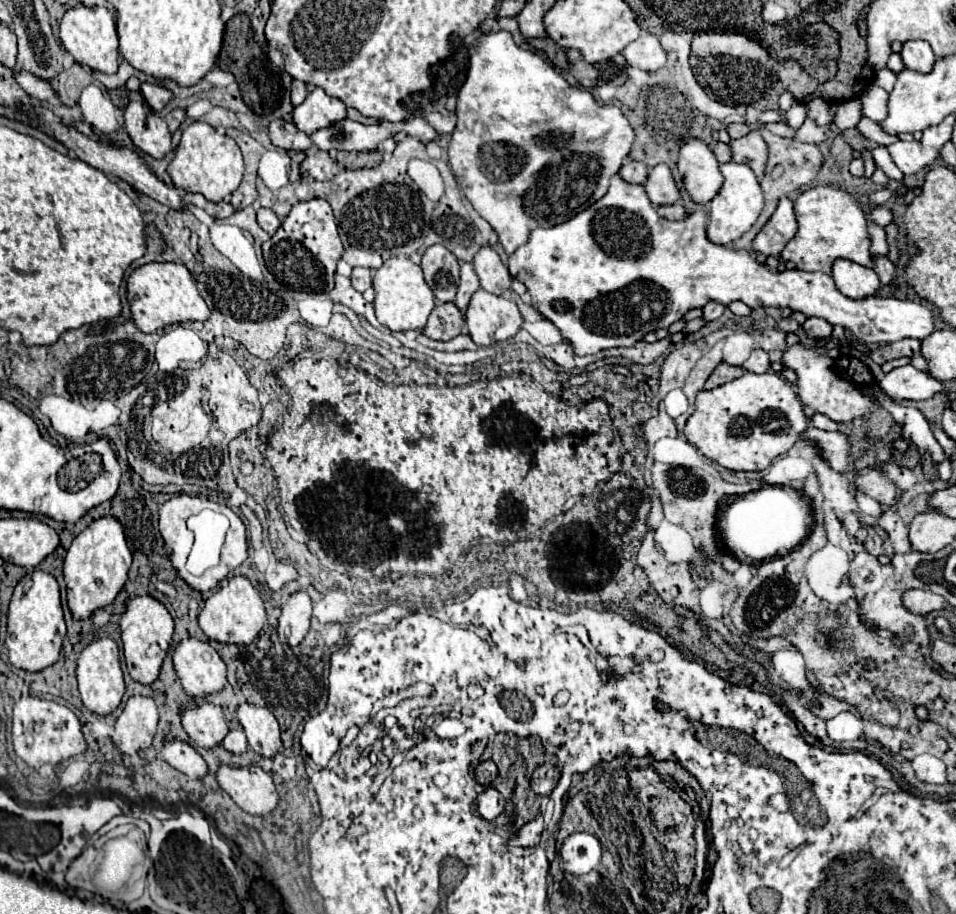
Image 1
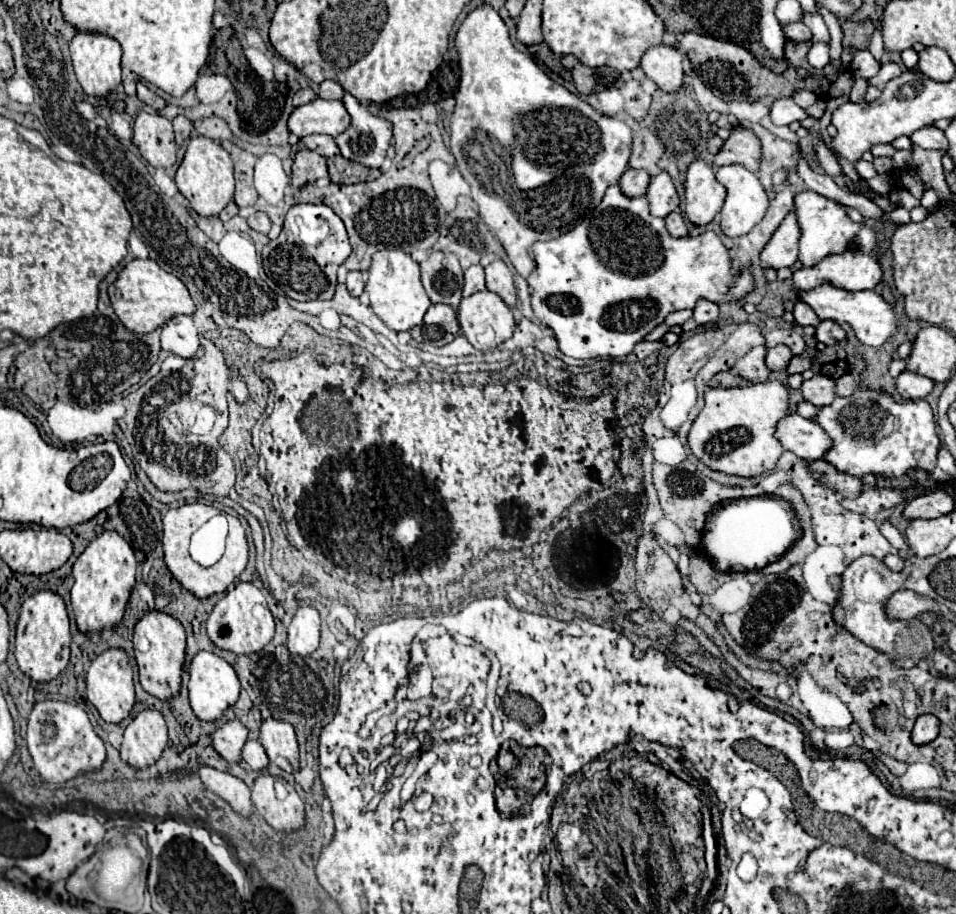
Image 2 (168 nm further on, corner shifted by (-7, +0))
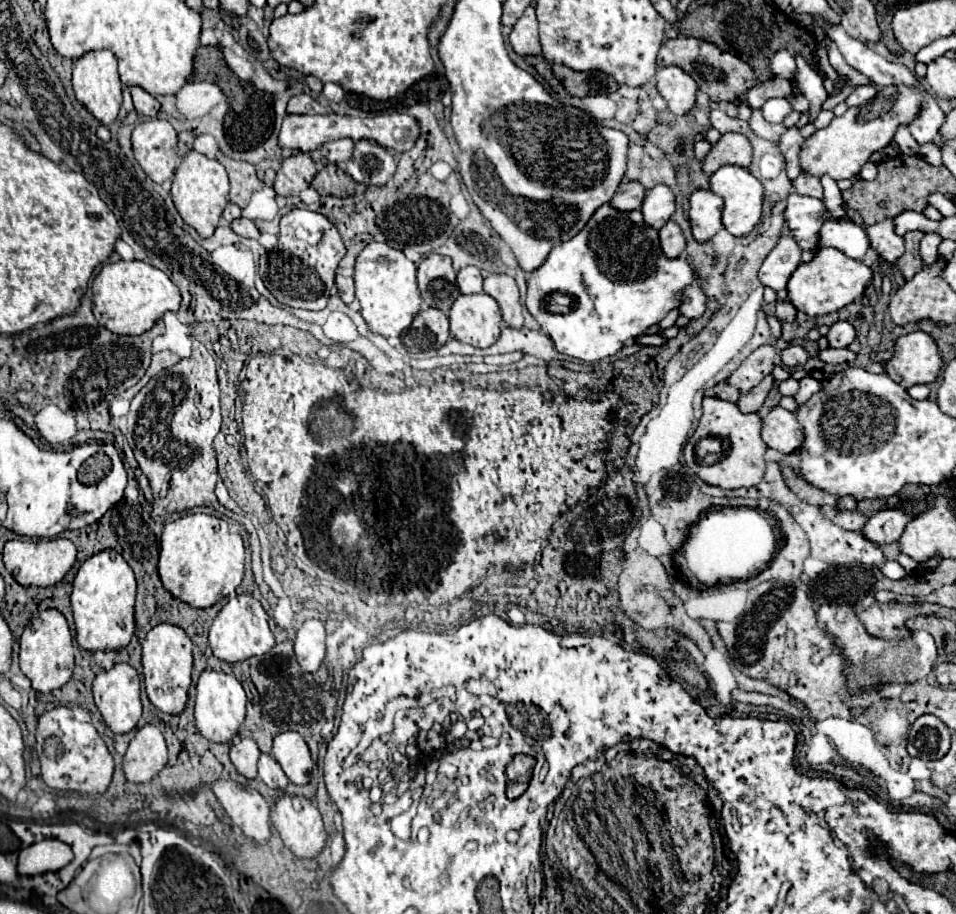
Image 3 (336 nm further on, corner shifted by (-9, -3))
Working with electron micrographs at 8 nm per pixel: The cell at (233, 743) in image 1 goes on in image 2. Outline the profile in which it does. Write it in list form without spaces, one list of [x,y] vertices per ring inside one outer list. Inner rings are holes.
[[[247,741],[243,747],[243,761],[253,769],[253,771],[261,771],[263,767],[269,765],[267,753],[263,749],[263,745],[259,741]]]

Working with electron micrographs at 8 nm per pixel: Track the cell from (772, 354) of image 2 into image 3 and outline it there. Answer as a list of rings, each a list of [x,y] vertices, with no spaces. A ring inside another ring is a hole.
[[[789,344],[785,350],[783,350],[783,364],[785,366],[799,366],[799,364],[805,364],[809,354],[803,346],[795,346],[795,344]]]

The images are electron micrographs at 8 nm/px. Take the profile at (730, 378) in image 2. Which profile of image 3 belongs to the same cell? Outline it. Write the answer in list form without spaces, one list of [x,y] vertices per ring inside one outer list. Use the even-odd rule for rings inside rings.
[[[719,382],[719,384],[715,384],[707,394],[711,394],[711,396],[715,396],[715,398],[721,398],[721,400],[727,400],[727,402],[737,402],[739,398],[741,398],[741,394],[739,394],[739,390],[735,390],[735,388],[731,388],[727,382]]]

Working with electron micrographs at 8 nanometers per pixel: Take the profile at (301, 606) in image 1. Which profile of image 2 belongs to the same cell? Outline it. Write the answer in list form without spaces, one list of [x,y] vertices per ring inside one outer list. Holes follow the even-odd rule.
[[[303,605],[297,609],[289,629],[289,651],[295,655],[309,655],[319,647],[319,611],[311,605]]]

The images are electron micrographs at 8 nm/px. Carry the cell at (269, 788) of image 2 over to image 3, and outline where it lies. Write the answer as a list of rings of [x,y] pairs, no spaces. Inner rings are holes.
[[[285,794],[271,806],[271,820],[283,844],[297,858],[309,860],[321,854],[327,834],[321,814],[311,800]]]

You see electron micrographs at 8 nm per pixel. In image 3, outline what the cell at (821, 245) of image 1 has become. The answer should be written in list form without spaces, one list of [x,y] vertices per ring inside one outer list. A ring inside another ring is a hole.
[[[789,194],[785,206],[785,222],[801,250],[817,250],[819,228],[823,226],[823,204],[811,196]]]

